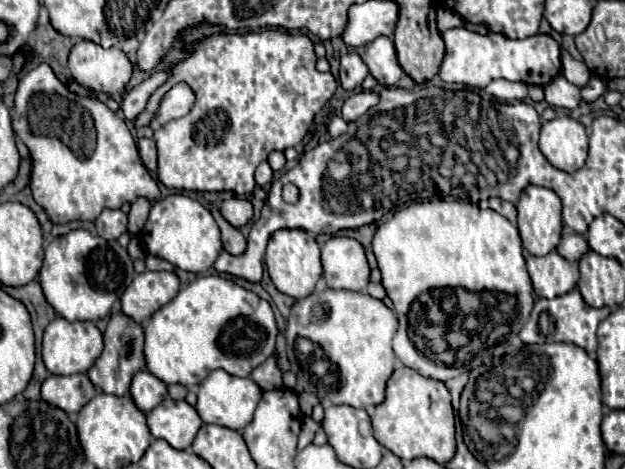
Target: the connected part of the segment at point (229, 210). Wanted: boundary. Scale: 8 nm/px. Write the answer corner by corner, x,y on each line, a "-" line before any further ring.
243,198
223,200
221,206
219,206
219,212
235,228
245,226
253,218
253,206
251,206
251,202
243,200

